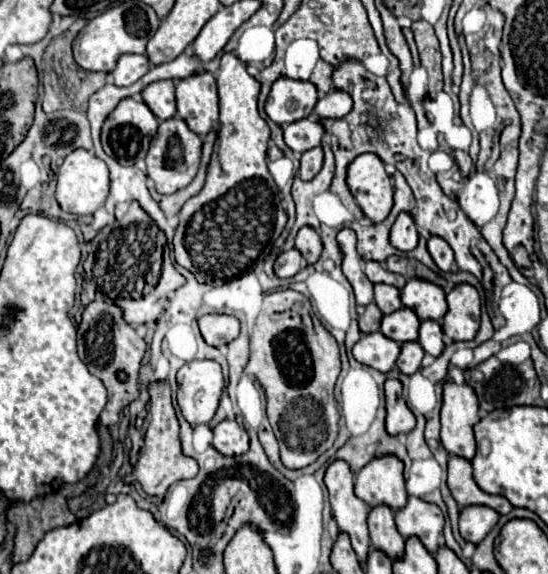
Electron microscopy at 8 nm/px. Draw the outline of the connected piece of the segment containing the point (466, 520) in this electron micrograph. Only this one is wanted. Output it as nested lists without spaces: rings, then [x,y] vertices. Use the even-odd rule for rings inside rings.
[[[483,506],[463,508],[459,514],[459,532],[467,542],[479,544],[491,532],[497,520],[499,514],[491,512],[491,508],[483,508]]]

